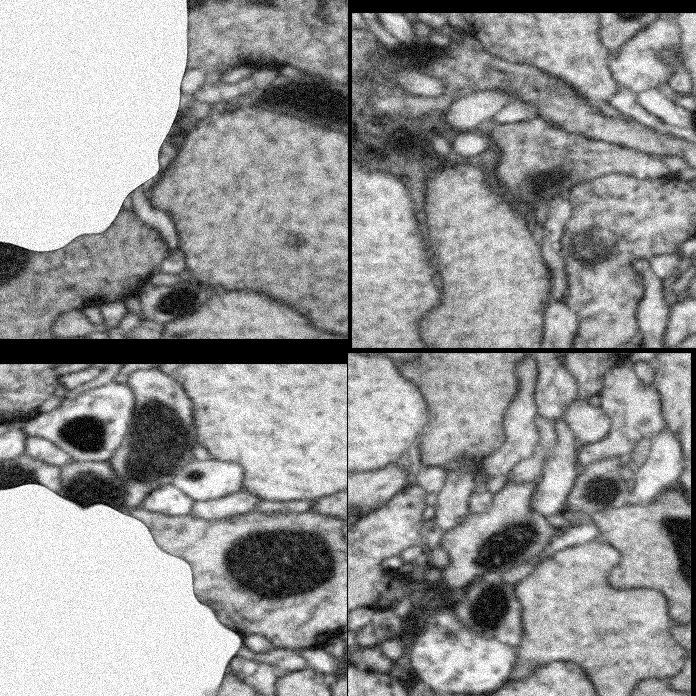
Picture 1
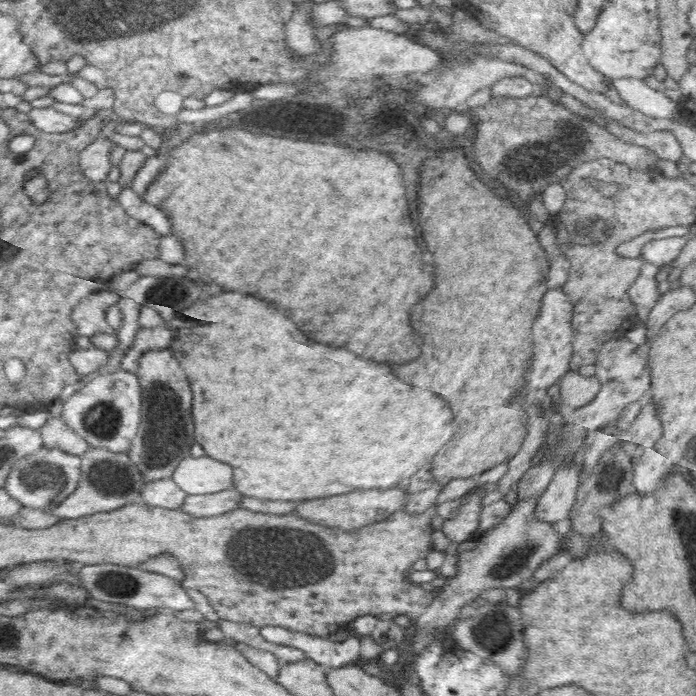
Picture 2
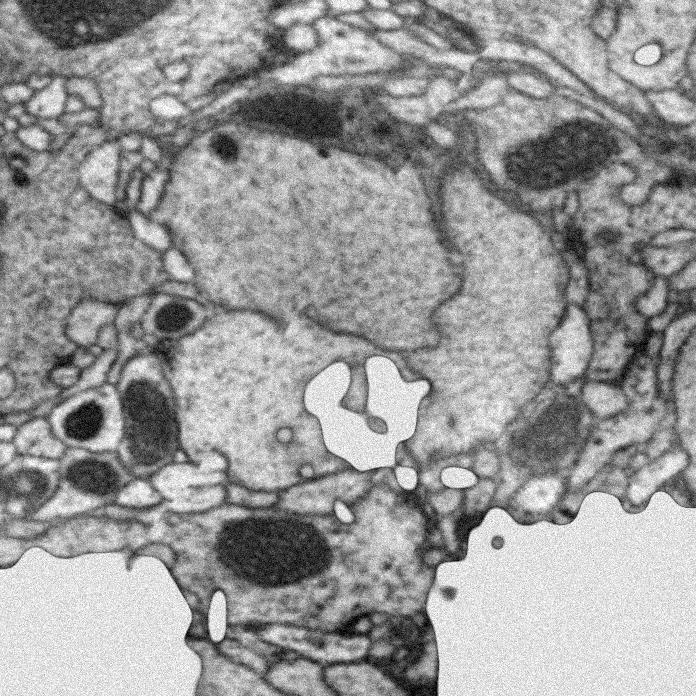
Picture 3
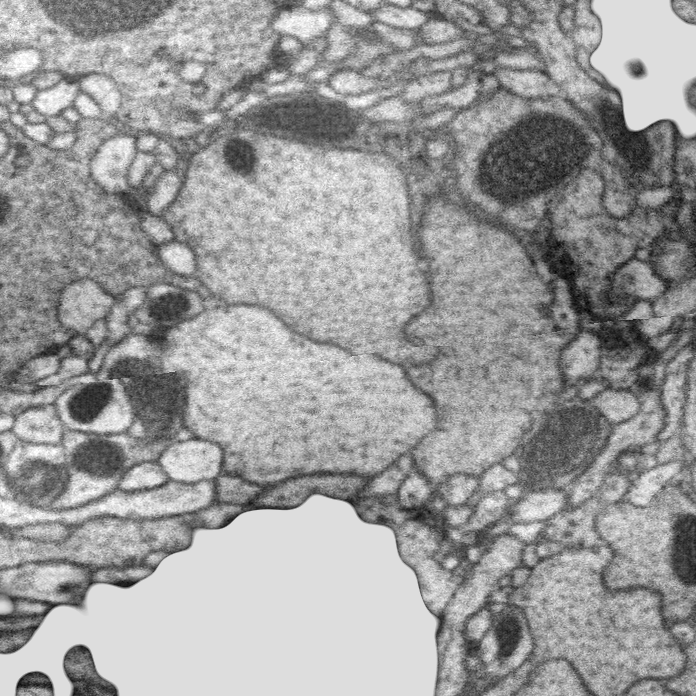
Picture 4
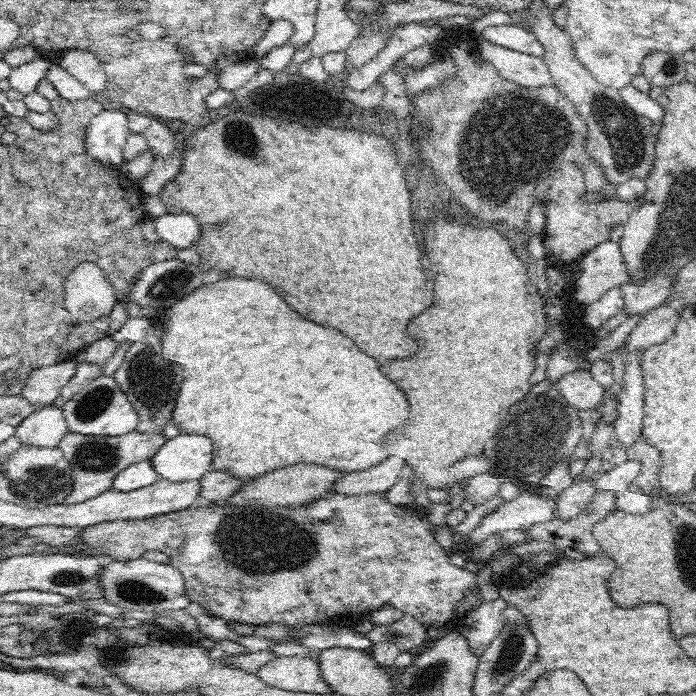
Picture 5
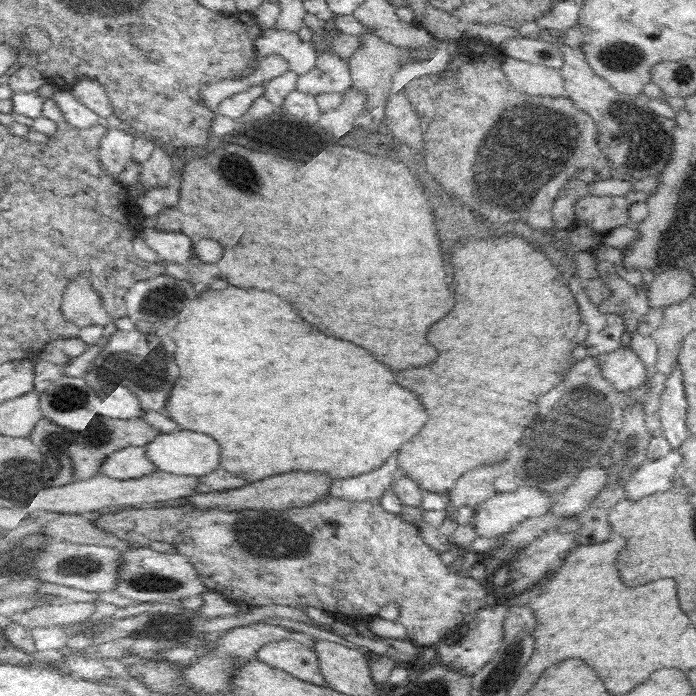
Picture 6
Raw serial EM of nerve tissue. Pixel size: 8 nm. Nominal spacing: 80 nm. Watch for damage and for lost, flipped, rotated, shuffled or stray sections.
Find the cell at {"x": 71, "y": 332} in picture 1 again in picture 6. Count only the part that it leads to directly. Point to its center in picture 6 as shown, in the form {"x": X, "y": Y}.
{"x": 81, "y": 305}

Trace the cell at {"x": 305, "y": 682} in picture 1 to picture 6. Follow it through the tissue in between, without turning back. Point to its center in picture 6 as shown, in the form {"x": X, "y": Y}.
{"x": 300, "y": 662}

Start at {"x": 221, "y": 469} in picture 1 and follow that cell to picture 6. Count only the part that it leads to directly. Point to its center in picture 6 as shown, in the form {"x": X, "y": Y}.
{"x": 187, "y": 453}

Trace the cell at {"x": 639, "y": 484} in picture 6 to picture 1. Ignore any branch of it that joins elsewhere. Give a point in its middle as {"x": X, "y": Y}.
{"x": 666, "y": 463}

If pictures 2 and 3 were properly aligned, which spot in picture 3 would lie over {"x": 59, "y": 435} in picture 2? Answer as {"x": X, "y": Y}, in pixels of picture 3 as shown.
{"x": 38, "y": 444}

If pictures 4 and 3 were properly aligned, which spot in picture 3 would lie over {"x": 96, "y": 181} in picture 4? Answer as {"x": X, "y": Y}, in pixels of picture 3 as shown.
{"x": 88, "y": 189}

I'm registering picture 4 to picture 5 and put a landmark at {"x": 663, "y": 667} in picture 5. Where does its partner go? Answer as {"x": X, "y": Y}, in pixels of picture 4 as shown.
{"x": 652, "y": 654}

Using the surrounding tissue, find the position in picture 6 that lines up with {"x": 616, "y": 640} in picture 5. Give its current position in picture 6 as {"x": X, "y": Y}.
{"x": 625, "y": 613}

